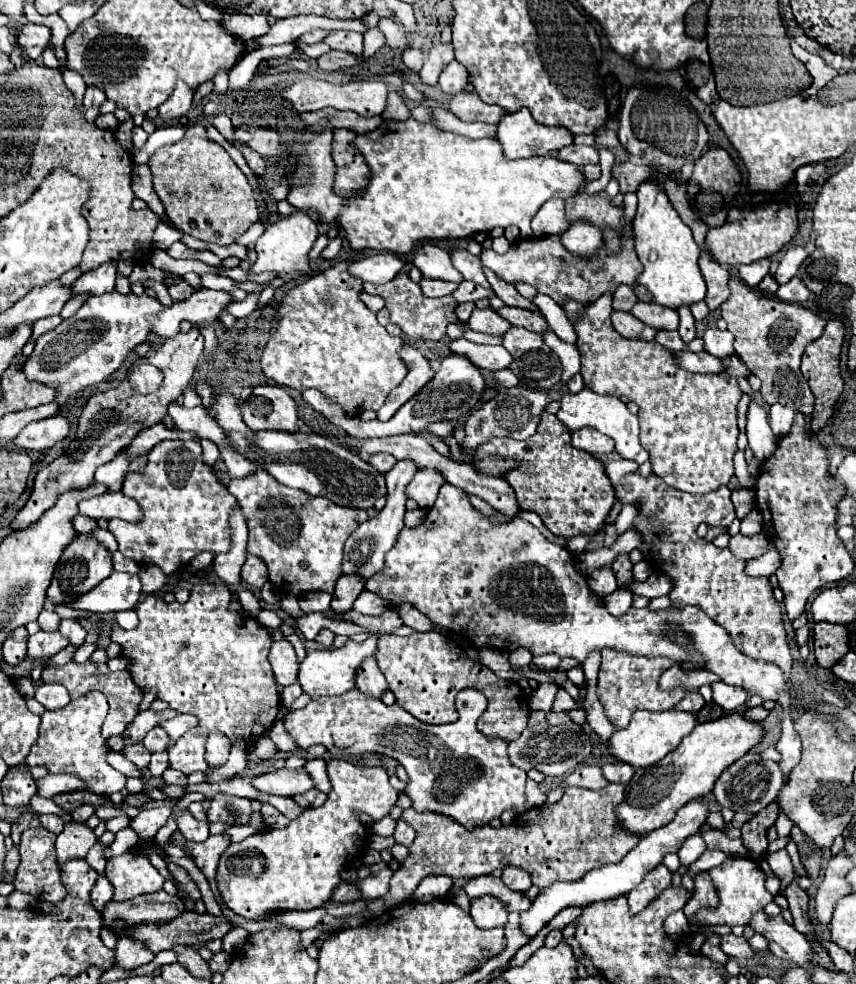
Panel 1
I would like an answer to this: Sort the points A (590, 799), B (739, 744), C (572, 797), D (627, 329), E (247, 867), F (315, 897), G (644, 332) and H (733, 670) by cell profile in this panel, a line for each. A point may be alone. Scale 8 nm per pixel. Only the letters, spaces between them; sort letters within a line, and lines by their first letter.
A C
B
D G
E F
H

